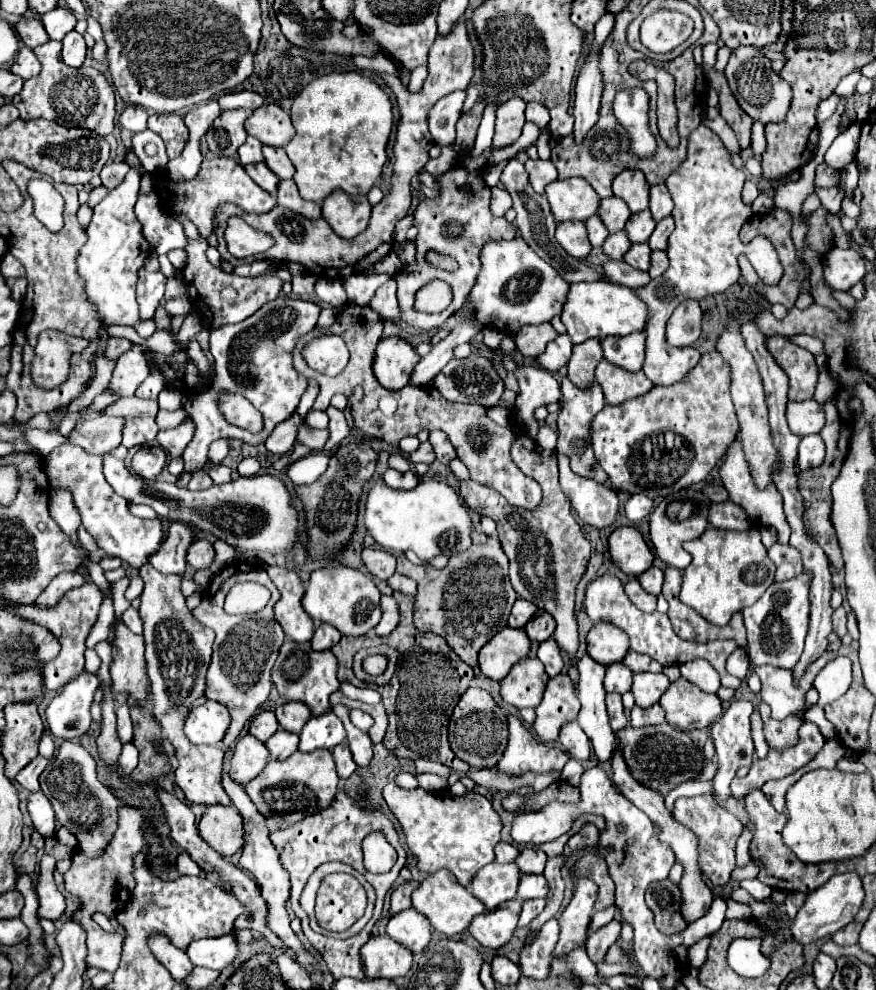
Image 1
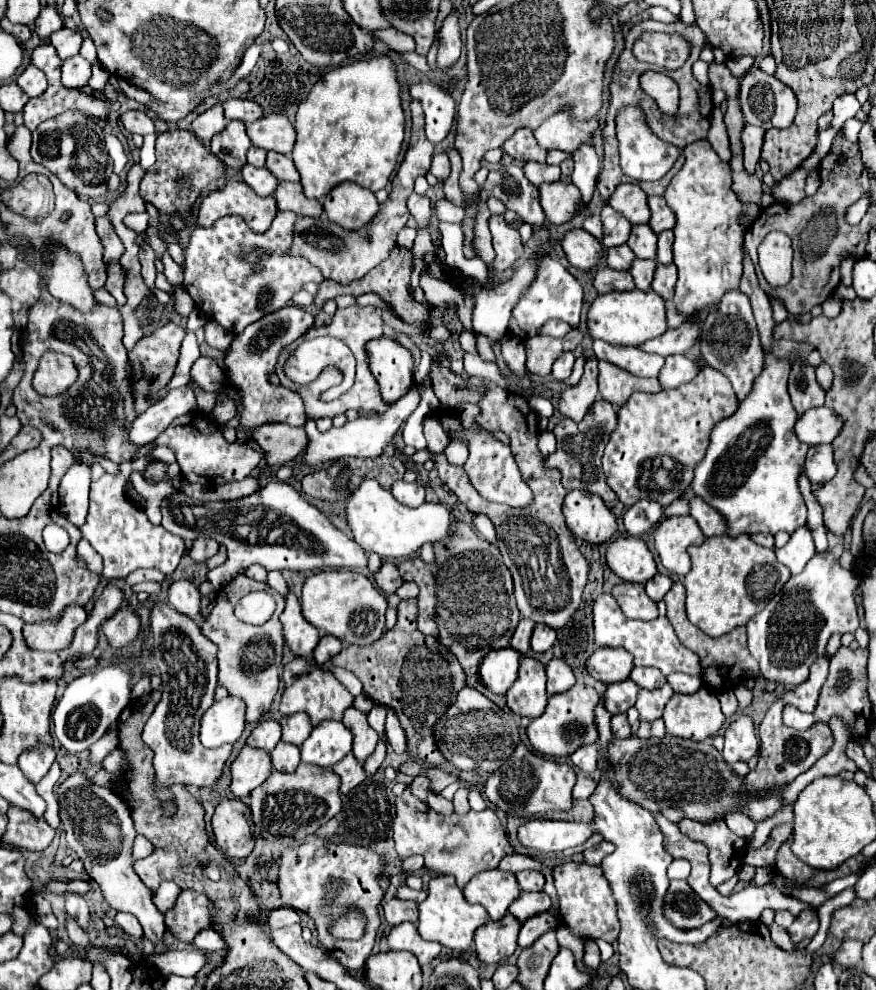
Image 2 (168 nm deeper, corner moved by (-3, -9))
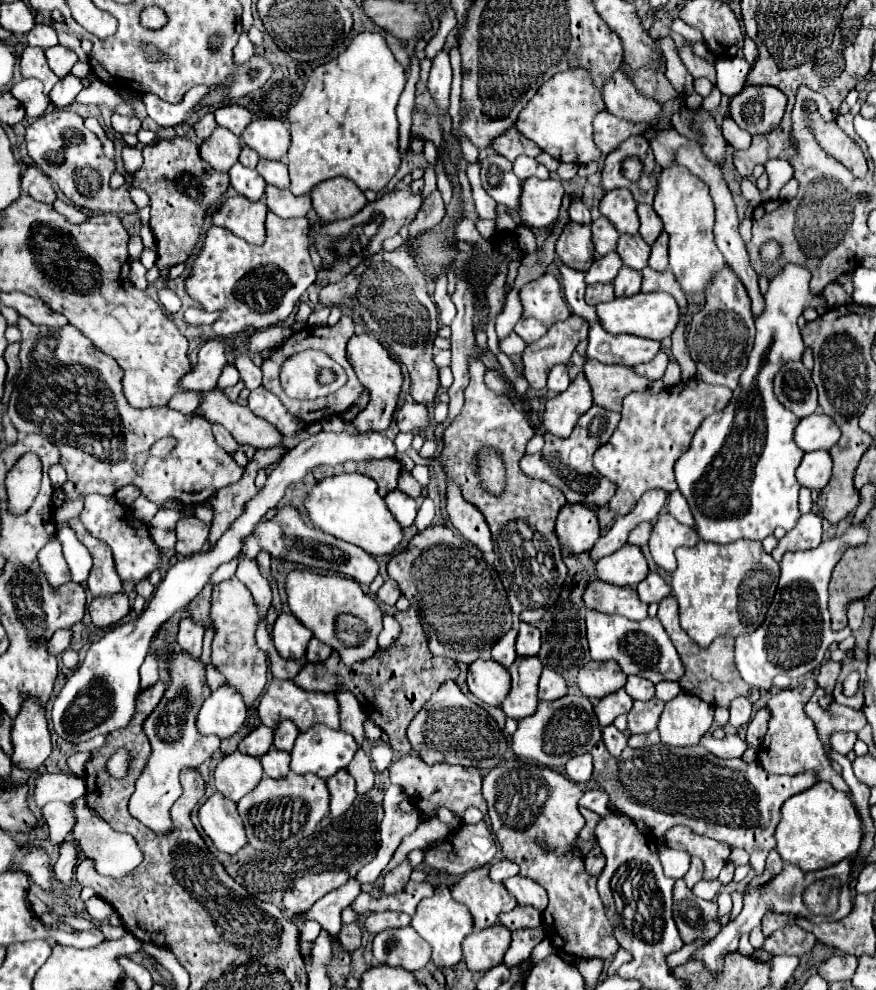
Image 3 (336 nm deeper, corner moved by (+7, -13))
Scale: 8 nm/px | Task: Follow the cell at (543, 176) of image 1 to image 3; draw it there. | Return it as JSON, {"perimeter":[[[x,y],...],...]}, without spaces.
{"perimeter":[[[518,156],[518,158],[514,160],[514,174],[516,174],[520,180],[528,180],[528,178],[532,178],[532,176],[536,176],[536,178],[540,178],[540,180],[550,178],[548,170],[546,170],[542,164],[538,164],[534,158],[530,158],[530,156]]]}

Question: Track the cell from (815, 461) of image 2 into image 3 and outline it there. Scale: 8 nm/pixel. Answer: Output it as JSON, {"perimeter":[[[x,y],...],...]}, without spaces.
{"perimeter":[[[816,450],[816,452],[804,454],[804,458],[796,470],[796,478],[798,478],[800,486],[810,488],[810,490],[824,488],[830,480],[830,474],[832,474],[832,460],[826,450]]]}

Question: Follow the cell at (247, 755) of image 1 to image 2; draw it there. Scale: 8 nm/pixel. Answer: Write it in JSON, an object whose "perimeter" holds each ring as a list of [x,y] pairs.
{"perimeter":[[[244,746],[238,758],[230,764],[230,790],[236,798],[248,798],[250,792],[260,786],[272,772],[270,754],[252,746]]]}

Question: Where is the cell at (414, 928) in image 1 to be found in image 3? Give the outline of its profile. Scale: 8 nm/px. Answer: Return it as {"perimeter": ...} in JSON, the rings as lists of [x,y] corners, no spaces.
{"perimeter":[[[392,928],[376,934],[372,952],[380,964],[402,966],[408,972],[416,972],[430,962],[430,948],[410,928]]]}

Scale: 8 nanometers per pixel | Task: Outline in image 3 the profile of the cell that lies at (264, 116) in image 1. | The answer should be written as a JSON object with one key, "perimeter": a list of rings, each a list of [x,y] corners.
{"perimeter":[[[254,118],[242,132],[242,140],[268,160],[284,160],[290,146],[288,128],[276,118]]]}

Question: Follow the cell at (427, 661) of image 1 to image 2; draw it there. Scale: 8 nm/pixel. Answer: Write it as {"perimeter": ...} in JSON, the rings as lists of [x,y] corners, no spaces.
{"perimeter":[[[402,600],[398,606],[398,622],[382,636],[382,640],[378,640],[370,650],[344,644],[342,652],[334,658],[334,666],[352,670],[364,684],[364,694],[368,698],[396,712],[408,736],[408,752],[412,758],[430,766],[440,766],[446,760],[436,748],[432,728],[442,712],[446,712],[446,708],[456,700],[460,688],[466,684],[466,674],[448,648],[418,632],[416,618],[418,600]]]}

